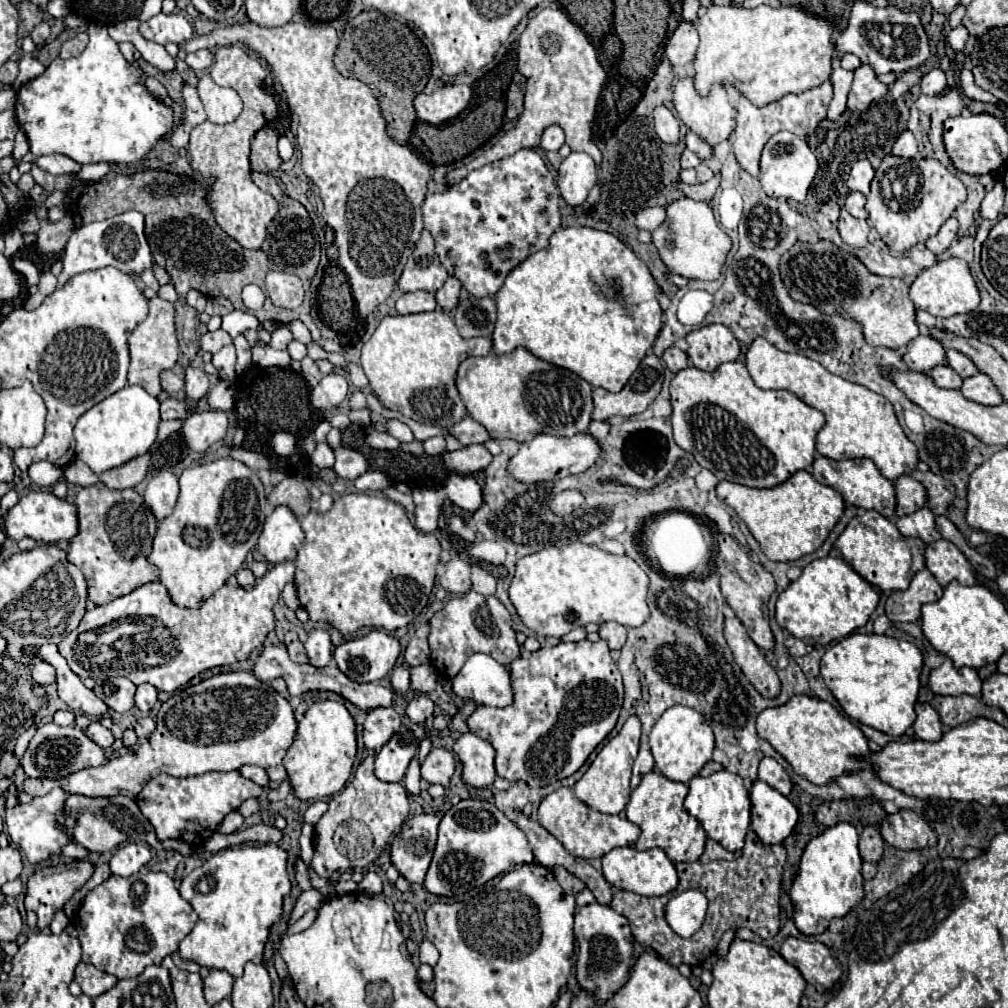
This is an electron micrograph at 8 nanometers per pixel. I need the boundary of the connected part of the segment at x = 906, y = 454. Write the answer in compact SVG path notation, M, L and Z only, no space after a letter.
M757 337L747 349L747 369L761 389L785 389L805 401L809 407L825 415L825 427L817 435L817 451L829 459L871 459L877 469L895 481L901 475L911 475L919 463L919 451L901 429L893 405L879 393L863 385L845 381L829 373L821 363L807 359L799 353L779 351L775 345Z

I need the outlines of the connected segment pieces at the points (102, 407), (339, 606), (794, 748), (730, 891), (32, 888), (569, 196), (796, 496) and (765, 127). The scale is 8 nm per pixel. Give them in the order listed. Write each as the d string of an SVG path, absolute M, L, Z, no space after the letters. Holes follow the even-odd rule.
M127 385L79 417L75 425L77 459L85 461L95 473L121 467L133 457L149 451L157 437L159 421L159 399L149 395L143 387Z
M345 493L333 507L319 515L311 511L301 519L305 531L305 545L295 557L295 587L299 603L315 623L329 623L343 635L361 627L383 627L395 631L411 623L427 605L435 585L441 545L433 533L423 533L413 527L405 507L385 495Z
M797 695L781 707L765 709L757 717L757 733L785 757L795 773L815 785L827 785L833 783L839 775L871 767L865 761L869 755L869 741L863 731L831 703L815 697Z
M753 831L747 833L745 847L735 853L723 849L717 841L707 839L705 853L697 861L677 863L679 887L673 893L661 897L643 897L631 891L617 891L613 895L611 909L627 917L633 937L641 945L653 949L657 955L665 957L665 961L669 961L671 965L679 965L679 963L687 963L691 967L701 965L711 953L715 953L715 947L727 929L749 927L761 939L775 937L779 933L779 895L781 895L781 875L783 875L785 855L787 851L783 845L767 847L759 841L759 837ZM687 887L701 889L709 899L709 909L703 927L693 937L679 941L679 935L675 935L669 929L663 917L663 907L673 895L683 893Z
M75 861L69 865L63 863L35 871L27 883L25 909L33 909L37 913L37 927L49 927L53 913L61 909L91 875L93 865L87 861Z
M571 151L559 167L559 191L565 203L581 205L587 199L587 193L597 183L597 163L591 155Z
M797 471L791 479L773 489L751 489L731 481L721 481L717 485L717 497L725 505L733 507L735 513L747 523L767 559L785 563L817 551L845 511L841 493L833 487L821 485L807 471Z
M825 81L823 85L813 87L801 95L783 95L781 99L767 103L763 107L753 105L745 95L741 95L737 101L737 127L735 127L735 143L733 143L739 165L747 173L757 177L759 175L759 157L761 157L761 151L763 151L765 143L769 141L769 137L773 137L775 133L779 133L783 129L787 129L799 137L811 135L813 131L817 131L819 123L825 119L827 105L831 103L831 99L833 99L831 81Z

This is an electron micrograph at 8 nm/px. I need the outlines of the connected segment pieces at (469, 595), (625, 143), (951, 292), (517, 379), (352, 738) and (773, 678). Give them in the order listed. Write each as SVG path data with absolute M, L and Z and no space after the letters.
M467 591L461 597L449 597L445 607L431 617L429 635L431 663L439 675L453 679L471 653L487 653L497 663L509 665L519 657L519 645L515 639L513 617L497 597L485 597L475 591Z
M663 61L653 79L647 83L647 89L643 93L643 99L639 101L639 105L631 111L629 119L625 123L621 123L621 127L617 127L615 135L607 141L605 149L603 149L603 163L601 163L601 171L599 171L599 187L601 187L601 199L595 205L595 209L591 211L593 221L603 221L607 223L607 229L613 231L623 243L627 243L651 269L653 277L661 283L665 295L669 299L675 297L677 293L677 285L673 285L671 281L667 281L665 273L667 267L661 261L657 249L653 245L645 245L639 243L637 239L637 225L635 225L635 215L641 209L647 207L655 207L655 205L669 205L677 199L683 199L685 195L675 187L675 183L679 183L679 173L681 173L681 165L679 165L679 157L681 151L685 149L683 143L679 145L665 145L657 133L655 133L655 121L653 121L653 111L659 105L665 105L669 109L673 109L671 105L671 95L673 95L673 71L669 61Z
M949 257L945 261L935 263L933 267L925 269L913 281L909 297L917 309L923 309L923 311L931 313L933 317L951 317L951 315L959 315L959 313L971 313L981 303L981 293L977 289L975 279L971 277L967 261L955 259L955 257Z
M517 347L509 355L489 353L487 357L465 359L457 375L457 389L461 393L461 399L465 401L465 407L469 409L469 417L485 425L485 429L493 433L493 439L515 439L525 443L539 433L571 437L575 433L587 431L591 423L591 413L593 413L591 385L583 381L579 375L535 357L525 347Z
M315 701L297 723L297 733L283 765L287 769L291 787L299 799L321 799L339 793L347 783L357 755L355 721L341 701Z
M729 615L725 619L725 639L735 655L737 665L753 683L753 687L765 699L775 699L781 693L781 681L777 677L777 671L767 663L763 651L751 641L743 623L737 617Z

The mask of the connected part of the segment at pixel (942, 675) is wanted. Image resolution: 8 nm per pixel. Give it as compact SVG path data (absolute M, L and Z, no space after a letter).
M945 659L939 669L931 671L929 677L929 687L937 695L975 695L981 697L981 685L983 681L979 679L977 671L971 667L955 669L951 659Z

